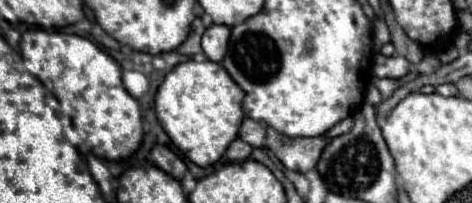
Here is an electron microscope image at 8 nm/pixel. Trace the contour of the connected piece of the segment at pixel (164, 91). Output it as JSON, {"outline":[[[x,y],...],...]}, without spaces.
{"outline":[[[187,60],[187,62],[177,64],[165,76],[165,80],[161,82],[161,86],[157,88],[157,94],[155,94],[155,114],[157,114],[163,130],[171,138],[171,142],[191,162],[195,162],[197,166],[205,168],[205,166],[211,166],[217,160],[221,160],[221,156],[225,154],[227,146],[237,138],[237,128],[241,126],[241,120],[245,116],[243,108],[241,108],[243,96],[245,96],[245,92],[239,88],[239,84],[227,74],[227,70],[221,64],[211,62],[211,60],[207,60],[207,62]]]}

